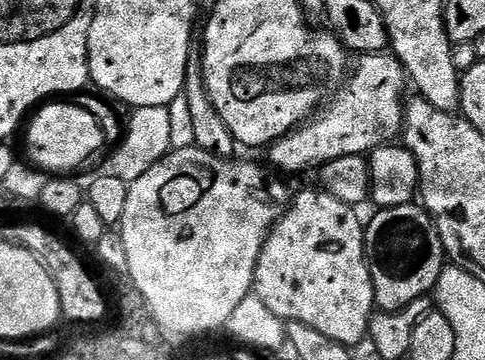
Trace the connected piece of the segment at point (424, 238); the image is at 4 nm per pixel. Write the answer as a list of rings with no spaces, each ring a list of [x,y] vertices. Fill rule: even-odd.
[[[412,201],[396,207],[384,207],[374,212],[376,215],[366,220],[363,244],[367,250],[367,264],[373,277],[375,306],[380,312],[403,311],[418,299],[430,296],[445,266],[443,242],[437,233],[431,216],[418,202]]]

